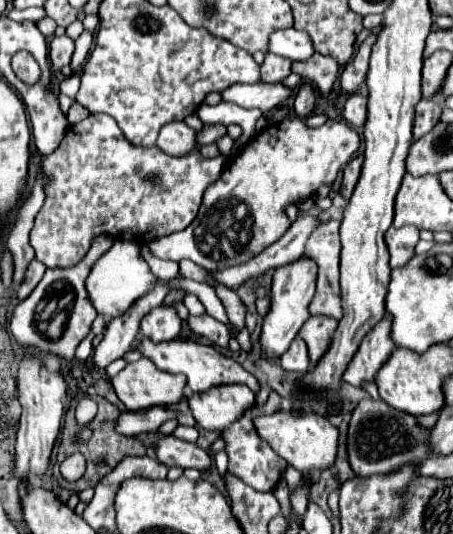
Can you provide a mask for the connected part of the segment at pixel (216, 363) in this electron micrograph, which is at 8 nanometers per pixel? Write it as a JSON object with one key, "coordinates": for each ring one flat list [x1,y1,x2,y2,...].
{"coordinates":[[141,339,141,343,137,345,137,351,141,355,149,357,161,371,187,375,187,385,195,393,207,391,213,385,227,385,227,383,245,383,255,393,259,391,257,379,251,373,247,373,237,361,233,361,229,357,223,357,213,347,203,347,201,343,197,343,193,339,171,339,169,343,149,343,149,339]]}

